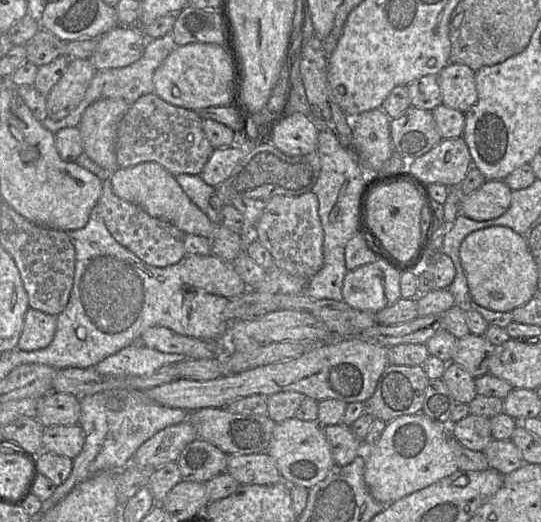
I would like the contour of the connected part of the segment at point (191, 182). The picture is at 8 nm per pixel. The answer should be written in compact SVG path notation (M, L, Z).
M179 174L175 178L189 199L206 214L210 221L220 223L219 212L210 205L210 198L215 193L214 187L207 184L200 175Z

